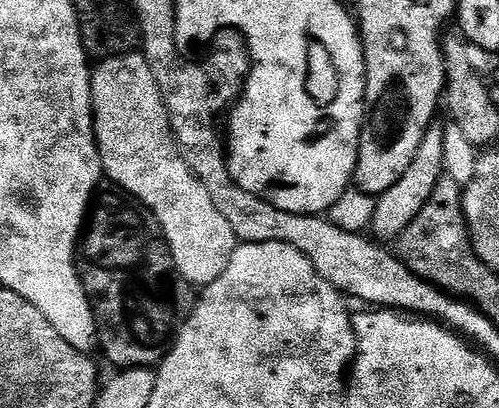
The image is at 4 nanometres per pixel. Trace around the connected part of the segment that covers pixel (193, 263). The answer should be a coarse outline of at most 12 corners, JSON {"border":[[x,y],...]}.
{"border":[[141,53],[98,62],[104,174],[194,288],[239,240],[185,164]]}

